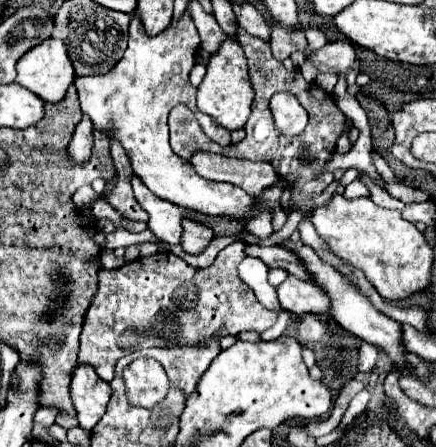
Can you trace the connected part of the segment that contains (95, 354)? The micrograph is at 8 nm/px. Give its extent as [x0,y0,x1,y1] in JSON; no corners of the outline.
[79,239,277,381]

